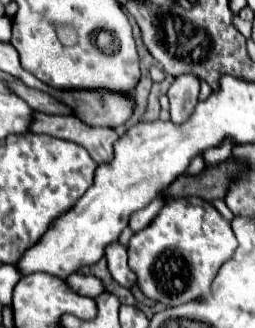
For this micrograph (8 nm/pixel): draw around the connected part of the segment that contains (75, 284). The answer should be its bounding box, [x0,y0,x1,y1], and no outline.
[66,274,104,298]

